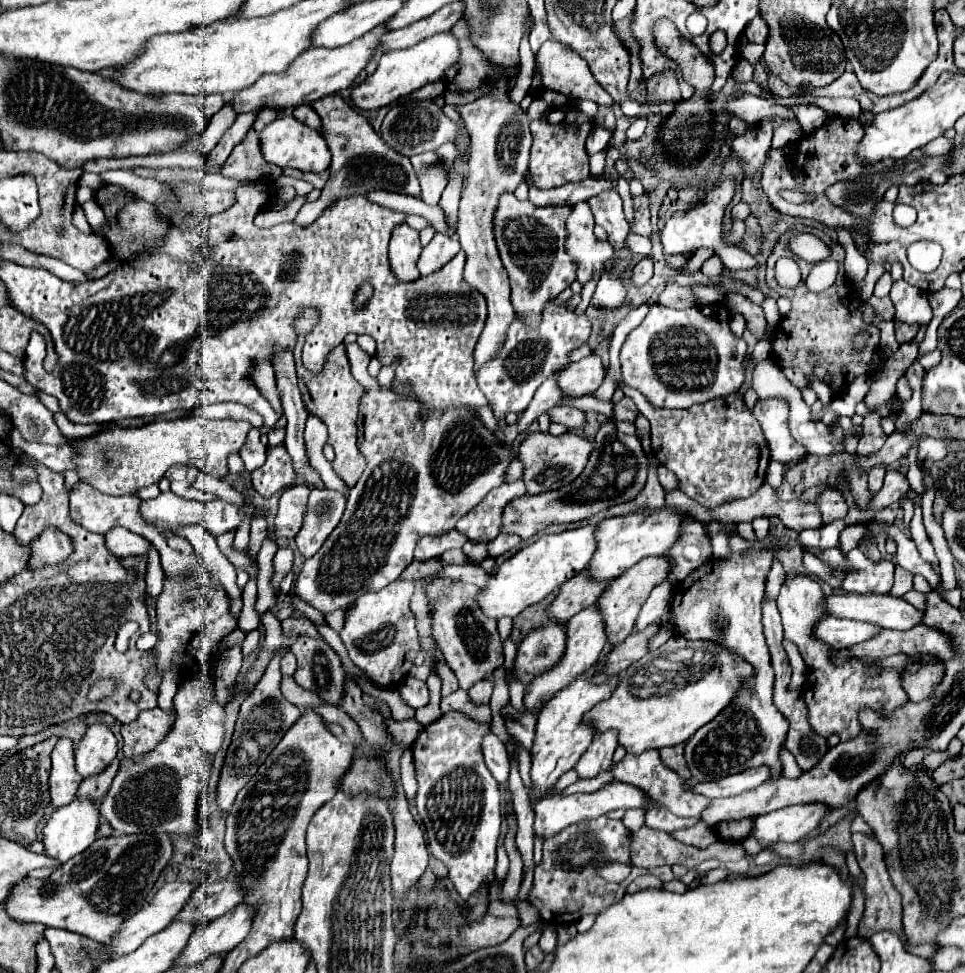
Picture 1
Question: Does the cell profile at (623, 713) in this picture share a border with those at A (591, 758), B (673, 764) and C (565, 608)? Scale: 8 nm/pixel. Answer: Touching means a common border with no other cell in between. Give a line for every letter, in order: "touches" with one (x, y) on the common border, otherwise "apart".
A: touches (610, 730)
B: touches (671, 745)
C: apart

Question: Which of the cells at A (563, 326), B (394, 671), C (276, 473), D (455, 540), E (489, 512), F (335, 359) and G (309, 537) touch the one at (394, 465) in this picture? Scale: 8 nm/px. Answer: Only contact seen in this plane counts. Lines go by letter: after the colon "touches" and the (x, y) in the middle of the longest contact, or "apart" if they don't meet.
A: touches (498, 438)
B: touches (368, 592)
C: apart
D: touches (428, 534)
E: touches (476, 504)
F: touches (353, 377)
G: touches (333, 529)

